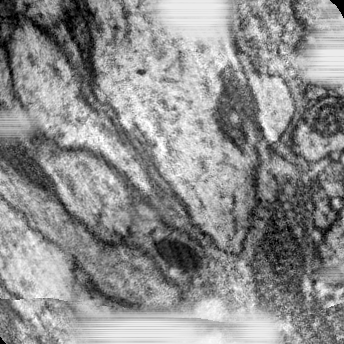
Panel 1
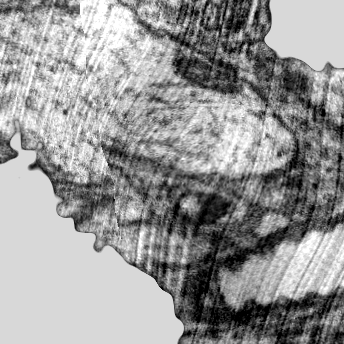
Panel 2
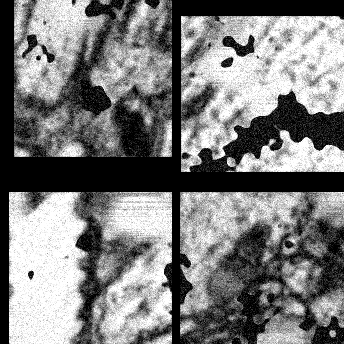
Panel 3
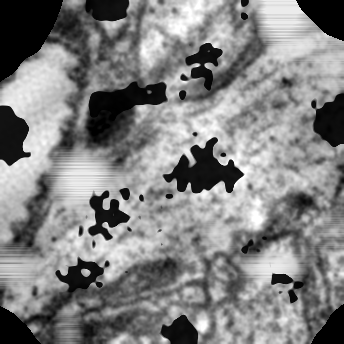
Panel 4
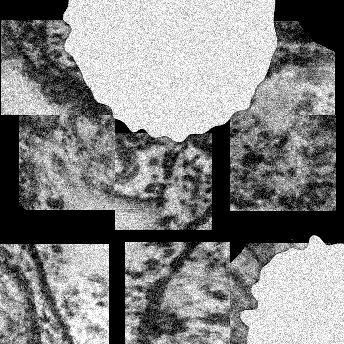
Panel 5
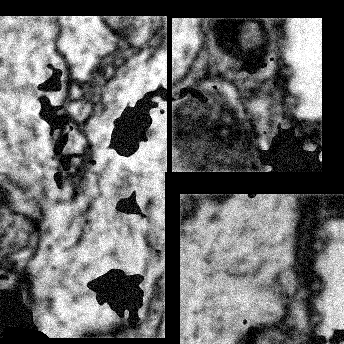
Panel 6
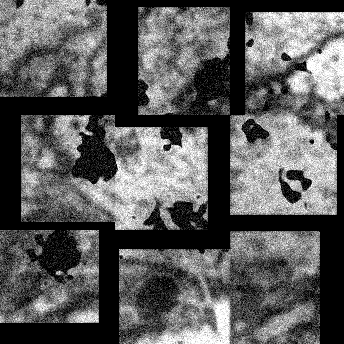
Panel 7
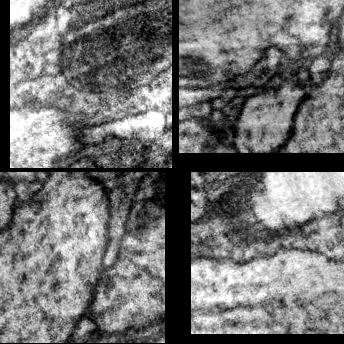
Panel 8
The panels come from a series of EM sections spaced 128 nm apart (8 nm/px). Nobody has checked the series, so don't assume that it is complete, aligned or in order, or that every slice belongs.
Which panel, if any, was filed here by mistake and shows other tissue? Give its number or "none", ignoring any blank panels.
5

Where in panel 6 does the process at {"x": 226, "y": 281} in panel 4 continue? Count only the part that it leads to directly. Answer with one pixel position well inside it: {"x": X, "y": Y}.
{"x": 73, "y": 144}

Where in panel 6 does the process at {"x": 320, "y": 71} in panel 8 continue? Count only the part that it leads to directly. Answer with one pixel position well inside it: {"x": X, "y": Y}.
{"x": 81, "y": 110}

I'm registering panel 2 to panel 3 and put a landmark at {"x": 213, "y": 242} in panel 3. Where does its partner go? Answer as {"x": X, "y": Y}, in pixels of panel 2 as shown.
{"x": 233, "y": 115}

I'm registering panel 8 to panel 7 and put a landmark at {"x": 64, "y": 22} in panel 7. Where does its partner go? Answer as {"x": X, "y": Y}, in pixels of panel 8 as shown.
{"x": 138, "y": 259}

